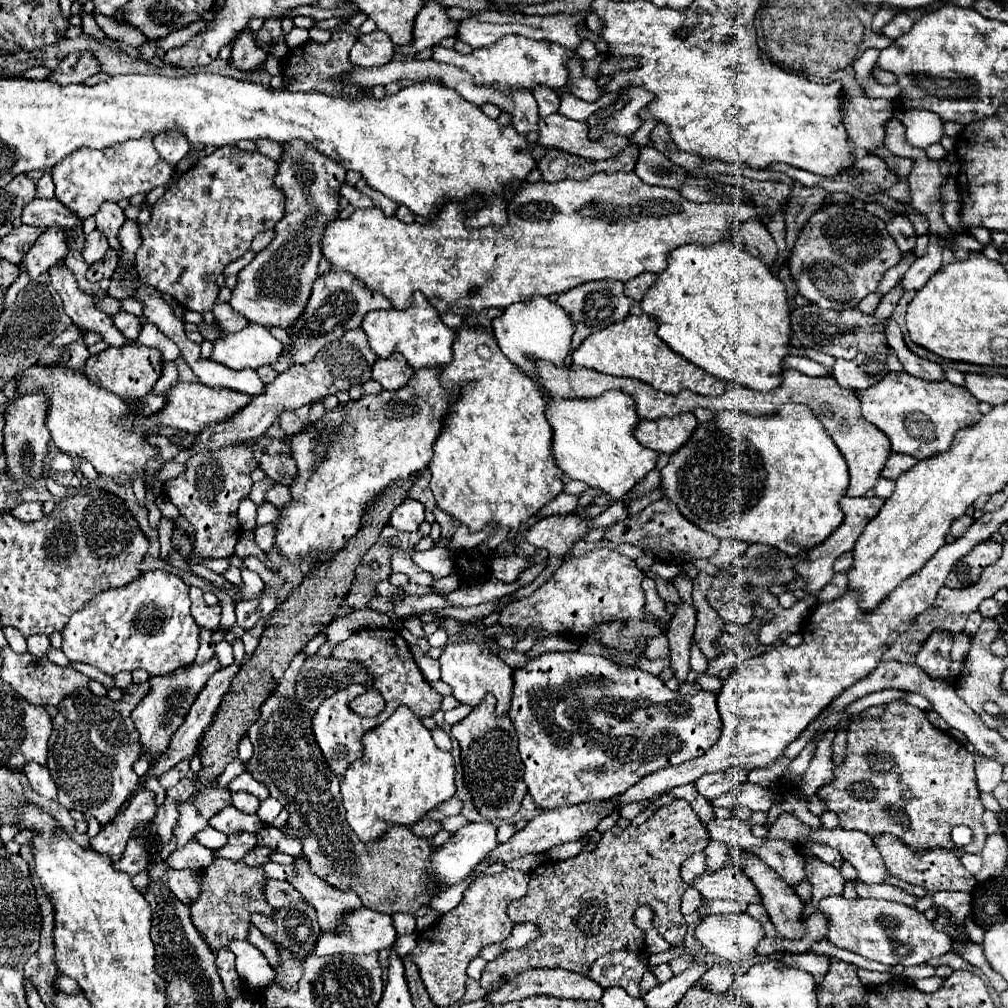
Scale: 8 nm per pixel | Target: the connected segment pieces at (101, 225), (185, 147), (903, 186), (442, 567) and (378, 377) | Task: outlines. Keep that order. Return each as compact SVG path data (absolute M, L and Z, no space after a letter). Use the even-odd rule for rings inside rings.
M103 202L99 212L95 214L95 220L97 220L97 228L101 232L105 232L105 236L109 238L109 246L119 250L121 246L117 242L117 230L125 222L125 214L119 208L119 204L117 202Z
M159 134L157 138L153 138L153 144L159 152L159 158L169 166L177 166L191 148L185 138L177 138L177 134Z
M901 180L901 182L897 182L897 186L895 188L889 188L889 190L885 190L885 194L889 194L891 198L895 198L895 200L907 200L907 202L911 202L911 188L909 188L909 184L907 184L907 180Z
M413 546L405 550L411 560L421 568L433 574L433 578L443 578L449 576L453 570L453 556L447 548L429 548L429 550L415 550Z
M391 354L389 358L377 358L373 364L373 380L379 382L385 390L399 390L407 384L407 380L413 376L415 368L407 364L403 354Z

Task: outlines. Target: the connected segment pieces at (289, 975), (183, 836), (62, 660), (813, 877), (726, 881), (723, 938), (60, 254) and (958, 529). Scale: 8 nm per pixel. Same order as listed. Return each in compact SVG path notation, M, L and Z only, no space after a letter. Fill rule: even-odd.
M275 944L277 952L279 952L279 966L275 968L275 978L271 984L281 984L283 990L297 990L297 982L303 974L303 964L305 958L299 958L297 954L293 954L289 948L283 948L281 944Z
M185 802L185 806L179 808L179 822L177 822L177 830L175 830L175 844L177 846L184 846L187 844L187 840L205 830L209 826L209 822L197 812L197 808L191 804L191 802Z
M49 648L47 651L47 659L50 662L53 662L59 666L69 667L71 665L71 661L65 656L62 650L55 650L56 648Z
M811 858L809 864L805 864L805 874L807 880L813 884L813 904L817 904L821 896L843 894L845 878L833 864L827 864L819 858Z
M731 864L713 872L703 872L693 880L693 888L697 888L705 898L729 898L747 904L761 902L753 882L745 874L737 874Z
M739 912L707 916L699 920L693 934L707 952L741 964L755 956L755 946L765 932L755 918Z
M59 226L45 228L43 234L37 238L33 248L27 252L23 258L25 268L29 270L31 278L37 278L51 266L55 266L61 258L65 258L67 246L65 246L65 236Z
M963 515L957 518L951 525L949 533L955 537L959 538L963 536L970 526L973 524L974 518L968 515Z

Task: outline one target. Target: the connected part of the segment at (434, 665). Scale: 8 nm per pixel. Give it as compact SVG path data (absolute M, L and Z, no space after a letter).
M415 644L415 646L411 646L411 652L413 652L415 662L417 662L417 666L421 668L421 672L423 672L423 676L425 676L427 680L439 680L439 678L441 678L439 662L437 662L437 660L429 658L427 654L423 654L423 652L419 650L419 646L417 646L417 644Z

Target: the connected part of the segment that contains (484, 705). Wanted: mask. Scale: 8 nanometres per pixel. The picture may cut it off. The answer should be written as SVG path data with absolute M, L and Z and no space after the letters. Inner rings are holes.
M485 694L483 702L471 710L467 718L451 728L453 738L461 744L461 762L465 788L469 790L473 804L485 820L507 820L519 812L521 800L527 794L523 782L523 762L517 750L517 730L509 714L495 716L495 696Z

